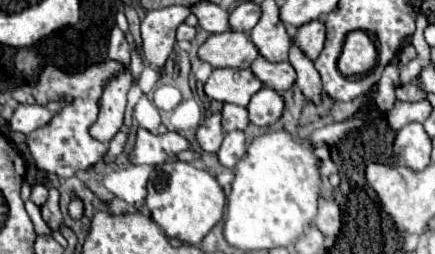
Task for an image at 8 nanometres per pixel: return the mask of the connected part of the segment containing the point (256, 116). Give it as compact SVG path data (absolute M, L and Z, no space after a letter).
M262 88L252 96L248 104L248 118L256 126L272 126L280 120L284 112L282 96L272 88Z

